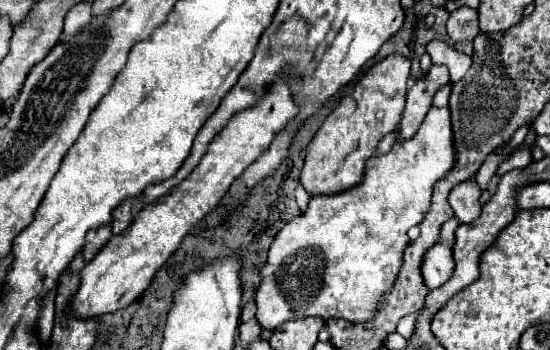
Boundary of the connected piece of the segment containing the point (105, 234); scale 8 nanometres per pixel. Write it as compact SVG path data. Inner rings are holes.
M101 225L99 229L91 229L91 233L87 233L87 237L85 237L85 247L83 247L85 261L91 261L91 257L97 255L97 251L109 241L111 235L113 233L111 233L109 225Z

